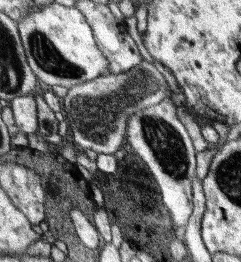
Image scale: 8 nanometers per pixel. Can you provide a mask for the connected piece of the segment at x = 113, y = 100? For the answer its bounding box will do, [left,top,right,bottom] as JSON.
[63,61,168,155]

